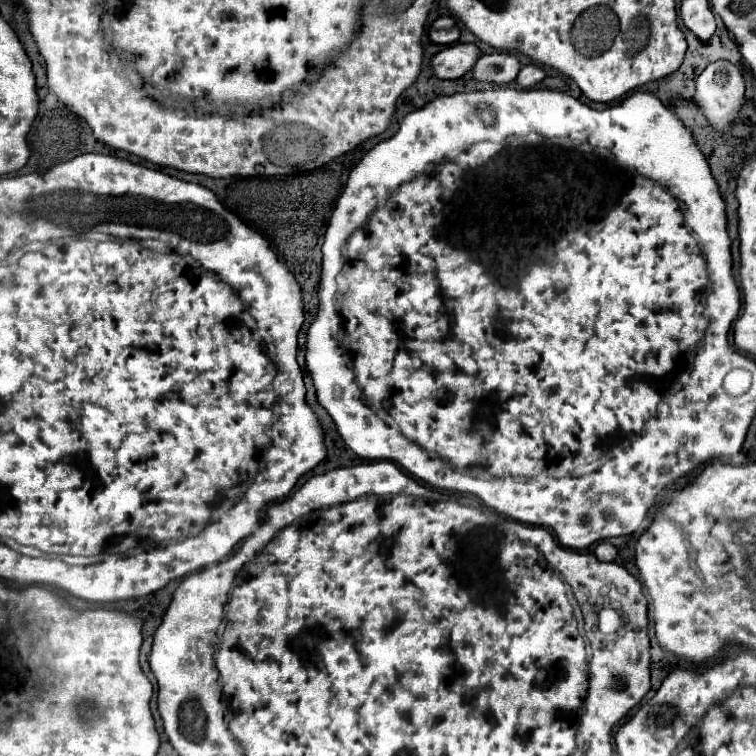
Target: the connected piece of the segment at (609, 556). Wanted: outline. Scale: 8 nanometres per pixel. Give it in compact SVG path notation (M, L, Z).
M602 541L602 543L594 549L594 555L596 555L598 559L602 559L602 561L614 561L616 549L614 549L614 545L610 545L608 541Z

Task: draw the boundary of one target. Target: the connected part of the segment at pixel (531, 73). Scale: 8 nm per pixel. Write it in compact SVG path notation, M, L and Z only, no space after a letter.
M526 65L520 69L518 77L516 77L516 83L522 87L522 89L528 89L528 87L534 87L536 83L540 83L544 79L544 71L536 65Z

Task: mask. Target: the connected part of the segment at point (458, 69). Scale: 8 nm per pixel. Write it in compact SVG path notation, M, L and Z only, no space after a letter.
M454 43L436 53L430 61L430 67L438 79L460 79L464 73L468 73L468 69L474 67L478 57L480 51L476 45Z

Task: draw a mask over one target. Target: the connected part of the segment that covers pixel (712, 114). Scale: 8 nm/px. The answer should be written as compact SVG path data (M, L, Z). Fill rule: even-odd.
M716 61L716 63L710 63L702 75L696 79L696 93L694 93L694 101L696 105L702 109L704 117L710 121L710 125L720 131L720 133L726 133L730 131L732 123L736 121L738 117L738 111L742 109L744 105L744 79L742 79L742 73L736 65L728 63L728 61Z

